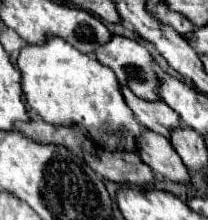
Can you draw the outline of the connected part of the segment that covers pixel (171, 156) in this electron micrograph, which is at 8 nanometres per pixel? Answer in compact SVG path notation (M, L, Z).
M143 131L143 135L139 135L137 139L137 147L139 157L155 173L161 173L165 179L175 183L189 181L189 169L185 167L185 163L181 161L177 151L173 151L173 145L165 137L155 135L153 131Z

